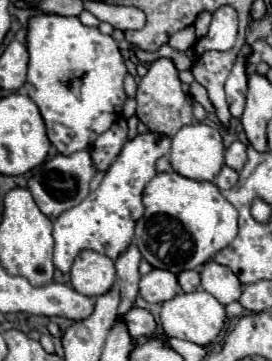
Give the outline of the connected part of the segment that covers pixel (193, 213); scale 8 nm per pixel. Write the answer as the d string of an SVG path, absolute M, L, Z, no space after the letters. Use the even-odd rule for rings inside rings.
M176 171L158 173L144 189L144 215L136 225L136 247L156 269L182 273L210 261L238 233L238 211L214 183L194 181Z

